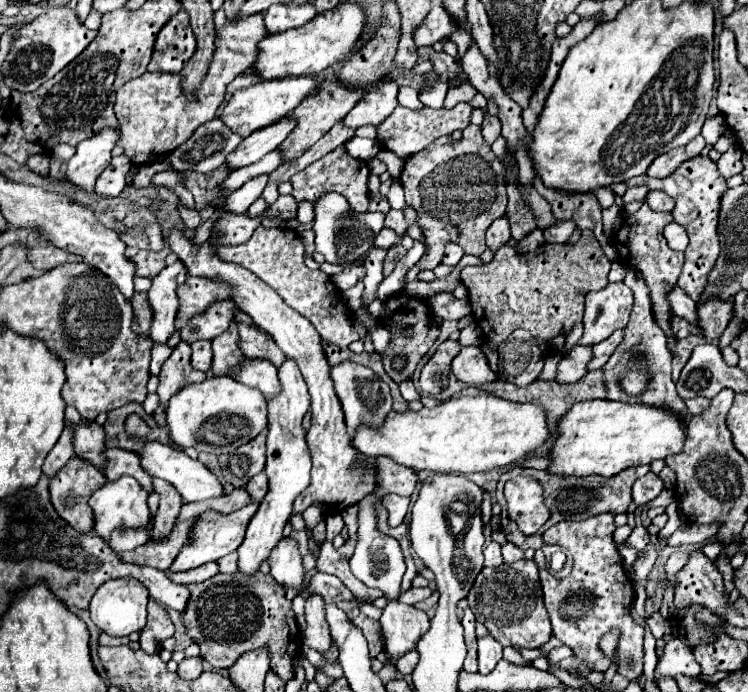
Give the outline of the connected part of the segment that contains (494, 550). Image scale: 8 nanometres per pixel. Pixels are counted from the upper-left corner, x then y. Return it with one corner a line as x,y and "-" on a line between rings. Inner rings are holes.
490,542
484,550
484,566
500,566
502,564
502,554
500,554
500,544

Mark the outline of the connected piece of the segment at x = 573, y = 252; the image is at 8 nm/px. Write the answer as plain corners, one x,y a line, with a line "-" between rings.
582,230
582,236
576,244
542,244
540,248
520,254
514,252
508,244
502,246
490,264
482,266
466,266
462,270
462,284
468,288
468,300
474,310
474,320
484,330
484,338
492,348
498,348
502,340
512,334
516,328
524,328
532,332
538,346
544,350
560,348
566,336
572,332
576,322
582,322
584,314
584,292
600,290
608,284
608,272
612,262
604,256
598,240
592,232

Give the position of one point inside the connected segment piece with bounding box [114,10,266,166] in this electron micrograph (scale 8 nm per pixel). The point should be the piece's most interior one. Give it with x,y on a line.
155,116

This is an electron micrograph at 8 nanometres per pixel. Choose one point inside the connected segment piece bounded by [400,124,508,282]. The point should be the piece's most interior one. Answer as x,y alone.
447,185

